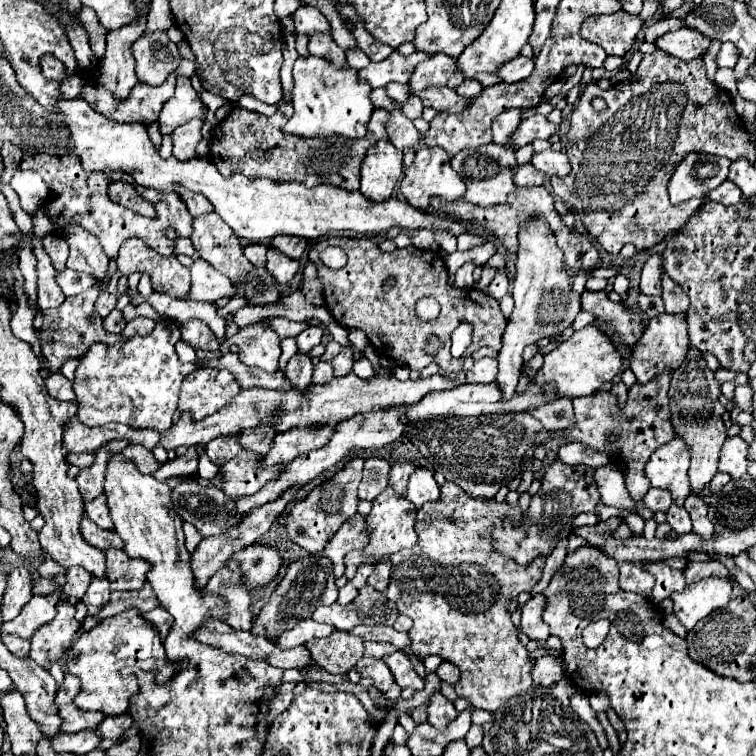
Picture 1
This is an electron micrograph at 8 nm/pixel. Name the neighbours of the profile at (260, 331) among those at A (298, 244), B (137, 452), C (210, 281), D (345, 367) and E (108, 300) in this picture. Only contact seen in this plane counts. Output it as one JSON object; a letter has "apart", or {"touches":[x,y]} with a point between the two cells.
{"A":"apart","B":"apart","C":"apart","D":"apart","E":"apart"}

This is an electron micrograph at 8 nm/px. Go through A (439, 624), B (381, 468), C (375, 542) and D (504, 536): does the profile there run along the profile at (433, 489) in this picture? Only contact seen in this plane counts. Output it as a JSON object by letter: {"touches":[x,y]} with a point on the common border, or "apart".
{"A":{"touches":[432,501]},"B":"apart","C":{"touches":[411,502]},"D":"apart"}

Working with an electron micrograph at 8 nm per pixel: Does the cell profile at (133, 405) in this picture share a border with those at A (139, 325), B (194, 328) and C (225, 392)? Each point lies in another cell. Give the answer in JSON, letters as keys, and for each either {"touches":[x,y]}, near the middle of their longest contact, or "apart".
{"A":{"touches":[141,334]},"B":{"touches":[179,331]},"C":{"touches":[180,387]}}

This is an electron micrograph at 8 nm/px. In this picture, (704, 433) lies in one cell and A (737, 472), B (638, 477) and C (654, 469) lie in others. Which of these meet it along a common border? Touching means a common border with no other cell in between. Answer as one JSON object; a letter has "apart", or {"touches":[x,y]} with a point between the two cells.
{"A":{"touches":[719,454]},"B":{"touches":[669,406]},"C":{"touches":[689,460]}}

